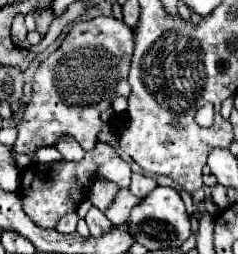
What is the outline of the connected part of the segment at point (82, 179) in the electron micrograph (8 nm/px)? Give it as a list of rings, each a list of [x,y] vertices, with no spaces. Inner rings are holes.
[[[98,142],[98,146],[94,146],[94,150],[88,150],[80,162],[64,162],[64,160],[50,162],[46,168],[46,174],[36,178],[30,188],[22,190],[22,210],[38,226],[54,228],[64,214],[76,212],[78,204],[86,198],[86,194],[90,192],[90,186],[96,180],[110,180],[118,184],[120,188],[128,188],[130,172],[132,172],[130,164],[122,160],[110,144]]]

